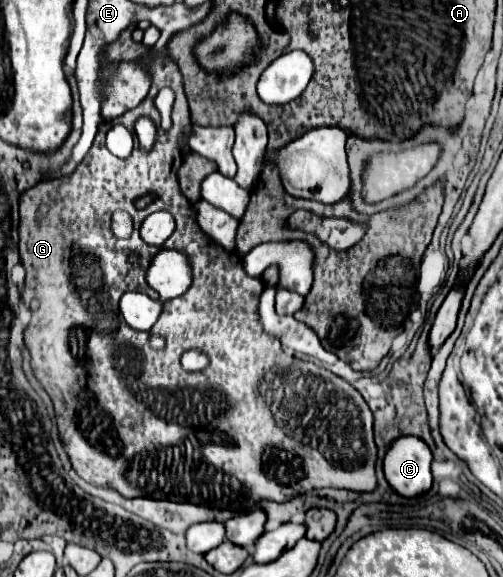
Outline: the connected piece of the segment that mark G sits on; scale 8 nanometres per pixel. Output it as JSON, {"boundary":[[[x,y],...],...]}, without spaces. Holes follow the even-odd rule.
{"boundary":[[[158,63],[152,67],[152,75],[152,87],[146,99],[136,109],[100,125],[100,133],[96,135],[92,149],[74,173],[36,185],[20,197],[20,259],[26,269],[26,297],[32,297],[32,319],[24,331],[24,343],[30,351],[32,373],[54,403],[60,441],[74,471],[88,483],[116,487],[116,491],[124,497],[164,497],[168,501],[228,509],[236,515],[254,511],[254,503],[260,503],[262,499],[282,503],[288,501],[288,497],[310,489],[336,487],[350,491],[374,491],[378,487],[374,417],[356,387],[324,367],[320,375],[314,375],[314,381],[298,381],[298,393],[308,393],[308,403],[312,403],[312,399],[322,399],[316,397],[318,393],[328,395],[324,411],[328,417],[336,417],[336,449],[328,449],[328,453],[292,437],[274,419],[268,401],[260,395],[262,381],[266,373],[276,367],[274,357],[278,355],[278,341],[268,337],[256,321],[256,305],[264,285],[258,277],[248,277],[242,271],[240,257],[236,259],[234,251],[226,251],[200,229],[194,217],[194,207],[182,195],[176,175],[182,165],[178,135],[182,131],[188,135],[190,129],[182,73],[172,63]],[[162,87],[172,87],[176,91],[172,109],[174,125],[170,131],[160,129],[160,113],[154,107],[154,97]],[[142,115],[148,115],[158,125],[158,141],[154,149],[150,153],[142,153],[138,141],[134,139],[134,151],[130,157],[114,157],[104,143],[106,131],[110,125],[120,123],[134,133],[134,121]],[[146,195],[152,195],[154,199],[144,209],[138,209],[136,201]],[[114,211],[126,211],[134,219],[134,231],[128,239],[114,237],[110,227]],[[154,211],[168,211],[176,219],[174,235],[170,235],[170,239],[160,247],[146,245],[140,239],[140,225]],[[160,249],[182,251],[188,257],[192,285],[184,295],[164,301],[160,317],[150,329],[166,337],[166,349],[156,353],[148,347],[148,333],[136,331],[124,321],[118,301],[126,291],[142,291],[148,297],[158,299],[158,293],[146,281],[146,269]],[[190,349],[198,349],[208,355],[210,363],[206,369],[182,369],[180,359]]]}

